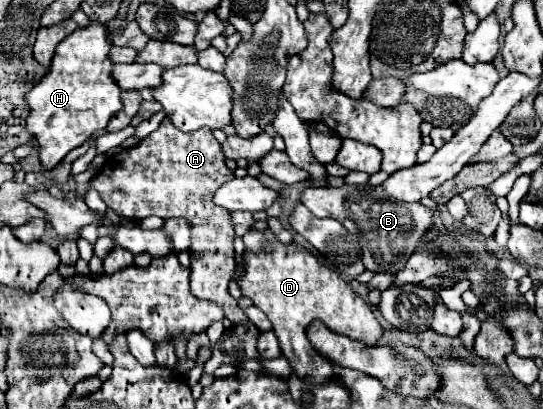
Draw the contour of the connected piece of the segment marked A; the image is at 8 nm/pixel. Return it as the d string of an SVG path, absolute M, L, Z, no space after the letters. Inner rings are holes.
M165 117L157 131L147 135L134 147L113 153L105 161L101 171L95 175L91 185L99 191L101 199L107 203L107 207L111 207L119 217L127 217L133 221L139 221L149 215L157 215L163 219L167 219L167 217L189 219L189 223L191 223L191 247L189 247L189 253L191 253L191 293L199 299L207 299L207 301L217 303L225 311L225 317L231 323L245 323L247 315L243 313L243 309L237 305L237 301L227 291L227 285L235 273L235 249L233 249L235 229L233 229L231 213L213 203L213 193L223 183L231 181L233 177L235 175L225 165L225 155L221 153L221 145L213 137L211 129L197 129L193 133L183 133L175 125L171 125L171 121Z

